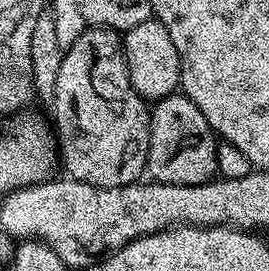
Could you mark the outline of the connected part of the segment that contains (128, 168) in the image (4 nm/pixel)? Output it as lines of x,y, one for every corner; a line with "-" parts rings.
87,27
72,42
70,47
63,52
62,62
60,63
60,75
56,75
56,87
54,88
52,108
54,108
54,121
52,117
52,125
56,130
60,165
61,168
66,168
63,170
69,176
73,177
74,180
92,183
96,187
120,187
121,185
135,184
147,172
146,160
148,159
148,143
150,142
150,109
148,108
147,102
134,90
130,82
130,72
126,66
126,50
119,30

